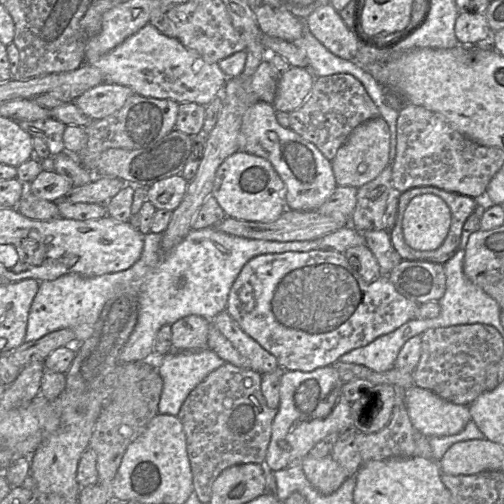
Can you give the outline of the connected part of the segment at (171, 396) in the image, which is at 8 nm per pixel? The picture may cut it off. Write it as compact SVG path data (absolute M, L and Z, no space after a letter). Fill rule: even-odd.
M210 349L196 351L172 350L165 356L154 352L152 366L158 369L163 379L163 390L159 402L159 413L178 415L190 392L212 371L226 363ZM163 357L163 359L161 359Z

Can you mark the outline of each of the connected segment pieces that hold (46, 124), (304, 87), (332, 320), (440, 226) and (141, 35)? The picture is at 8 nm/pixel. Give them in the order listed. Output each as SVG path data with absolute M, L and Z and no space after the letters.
M49 117L35 121L21 120L18 124L32 137L43 139L52 157L64 151L63 133L66 125L61 121Z
M291 66L283 72L272 103L276 112L291 113L301 107L311 92L314 80L308 68Z
M320 249L308 252L265 254L253 258L242 268L230 290L227 311L236 320L242 330L276 357L280 367L286 370L310 372L320 367L333 365L345 353L355 348L366 346L376 338L396 330L404 323L414 319L419 306L418 303L401 295L395 289L387 275L380 275L372 282L367 282L349 265L343 253Z
M421 194L409 202L404 212L404 239L414 250L435 250L444 242L450 224L451 213L445 201L434 194Z
M150 23L91 65L101 71L105 82L127 86L134 94L204 107L222 91L228 79L218 63L207 61L177 38L162 34Z

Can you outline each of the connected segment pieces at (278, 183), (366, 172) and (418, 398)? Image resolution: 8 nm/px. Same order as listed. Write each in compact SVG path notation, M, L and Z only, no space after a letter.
M238 151L217 169L212 196L226 217L249 222L269 223L277 220L287 209L286 186L269 161Z
M381 116L355 127L331 160L337 186L358 189L376 178L389 165L390 136L389 126Z
M415 385L406 390L406 408L413 428L428 438L458 434L471 420L467 405L454 404Z

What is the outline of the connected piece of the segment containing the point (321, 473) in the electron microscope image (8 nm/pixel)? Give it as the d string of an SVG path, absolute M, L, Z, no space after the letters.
M308 454L301 465L309 482L323 495L335 492L347 478L345 470L331 454L323 458Z

